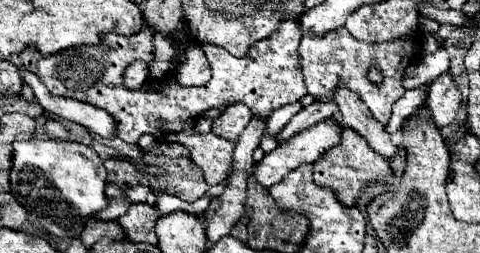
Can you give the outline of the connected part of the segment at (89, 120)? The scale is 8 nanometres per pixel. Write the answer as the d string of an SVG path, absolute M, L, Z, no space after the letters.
M18 66L20 76L24 80L24 84L28 84L34 92L36 102L50 114L56 114L60 118L66 118L70 122L76 122L80 126L84 126L86 130L104 136L104 138L112 138L114 134L114 120L110 118L110 114L106 114L104 110L98 110L96 106L72 100L72 98L64 98L64 96L54 96L48 92L48 88L42 84L42 80L32 74L30 70L26 70L24 66Z

